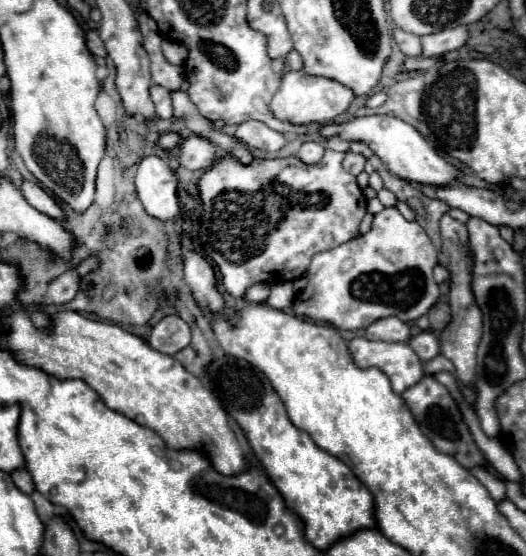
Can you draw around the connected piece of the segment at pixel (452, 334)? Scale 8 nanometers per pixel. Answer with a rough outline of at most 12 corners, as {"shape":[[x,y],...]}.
{"shape":[[440,220],[452,322],[440,334],[456,378],[476,382],[482,312],[470,290],[468,230]]}

